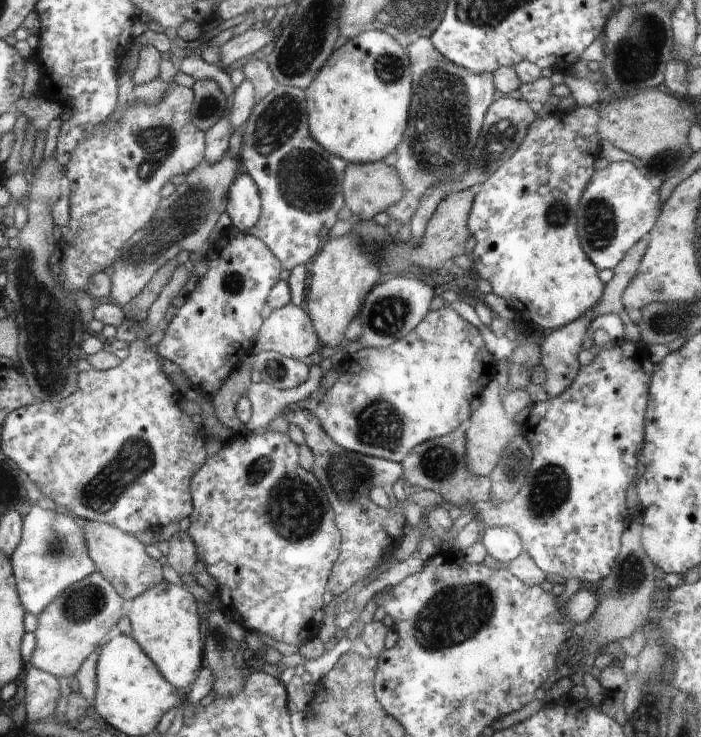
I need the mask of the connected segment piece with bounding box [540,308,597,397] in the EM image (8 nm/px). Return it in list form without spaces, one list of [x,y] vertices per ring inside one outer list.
[[[592,308],[580,319],[544,335],[540,350],[544,352],[542,366],[547,370],[544,389],[548,396],[562,394],[576,381],[581,368],[577,355],[594,318],[597,316],[593,316]]]

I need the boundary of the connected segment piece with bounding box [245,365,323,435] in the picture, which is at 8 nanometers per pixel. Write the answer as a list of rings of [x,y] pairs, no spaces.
[[[312,365],[310,366],[310,376],[308,376],[308,380],[305,380],[298,388],[291,389],[276,389],[269,384],[266,384],[264,381],[260,383],[252,383],[246,389],[246,398],[251,402],[251,417],[247,422],[247,430],[252,435],[262,434],[266,430],[270,430],[268,428],[268,424],[274,420],[274,418],[278,417],[286,408],[290,405],[298,405],[300,400],[311,399],[316,390],[320,386],[320,380],[322,380],[322,368],[320,365]]]

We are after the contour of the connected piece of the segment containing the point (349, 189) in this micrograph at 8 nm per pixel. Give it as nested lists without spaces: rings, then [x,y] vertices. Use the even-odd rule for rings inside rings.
[[[376,161],[374,164],[349,163],[343,179],[343,191],[346,206],[352,210],[357,220],[373,219],[376,214],[386,212],[403,198],[403,184],[397,170],[384,161]]]

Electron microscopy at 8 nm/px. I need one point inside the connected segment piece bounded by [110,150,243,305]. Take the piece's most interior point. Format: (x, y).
(184, 221)

